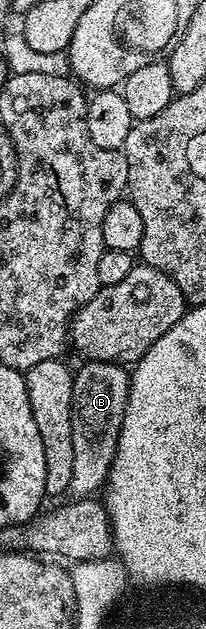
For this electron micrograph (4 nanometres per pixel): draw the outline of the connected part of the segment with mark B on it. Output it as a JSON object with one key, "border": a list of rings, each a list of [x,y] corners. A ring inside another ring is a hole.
{"border":[[[87,359],[82,369],[74,372],[72,386],[72,482],[69,495],[74,498],[90,498],[103,487],[110,476],[110,467],[116,454],[120,426],[128,402],[130,372],[121,363]]]}

